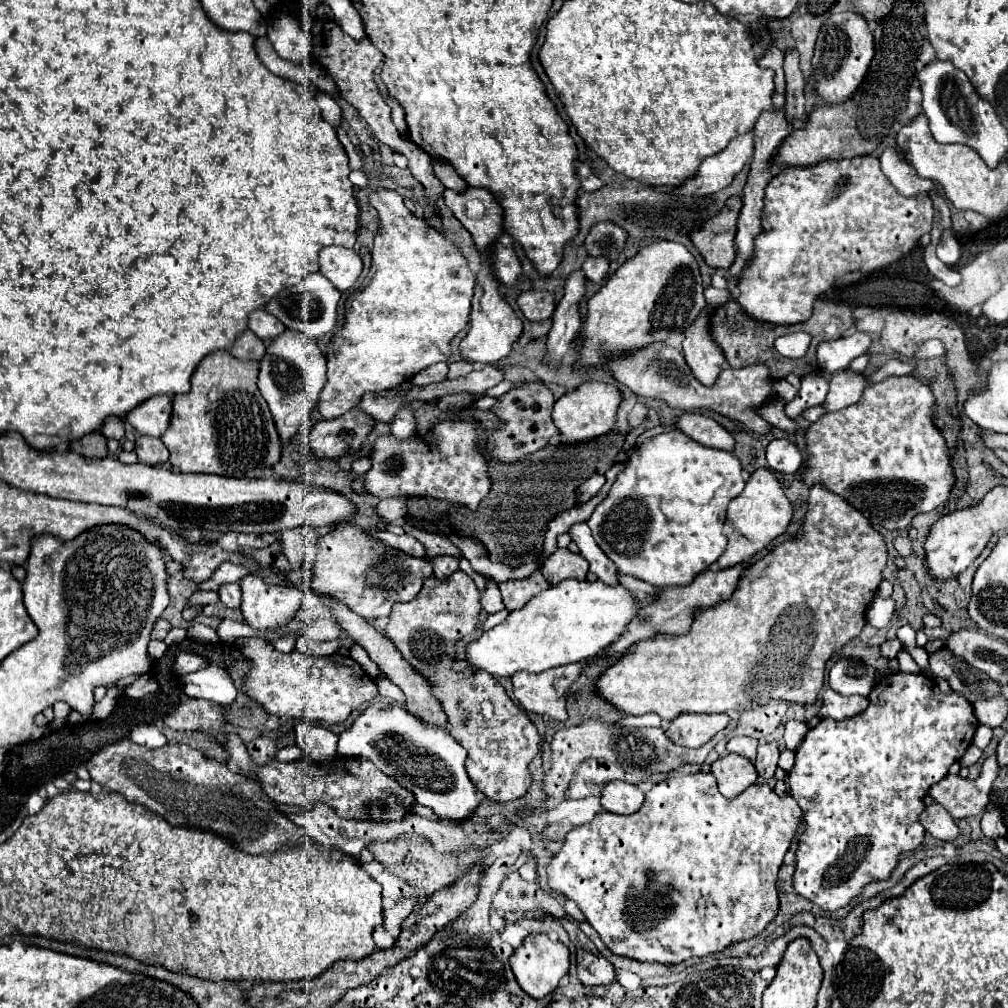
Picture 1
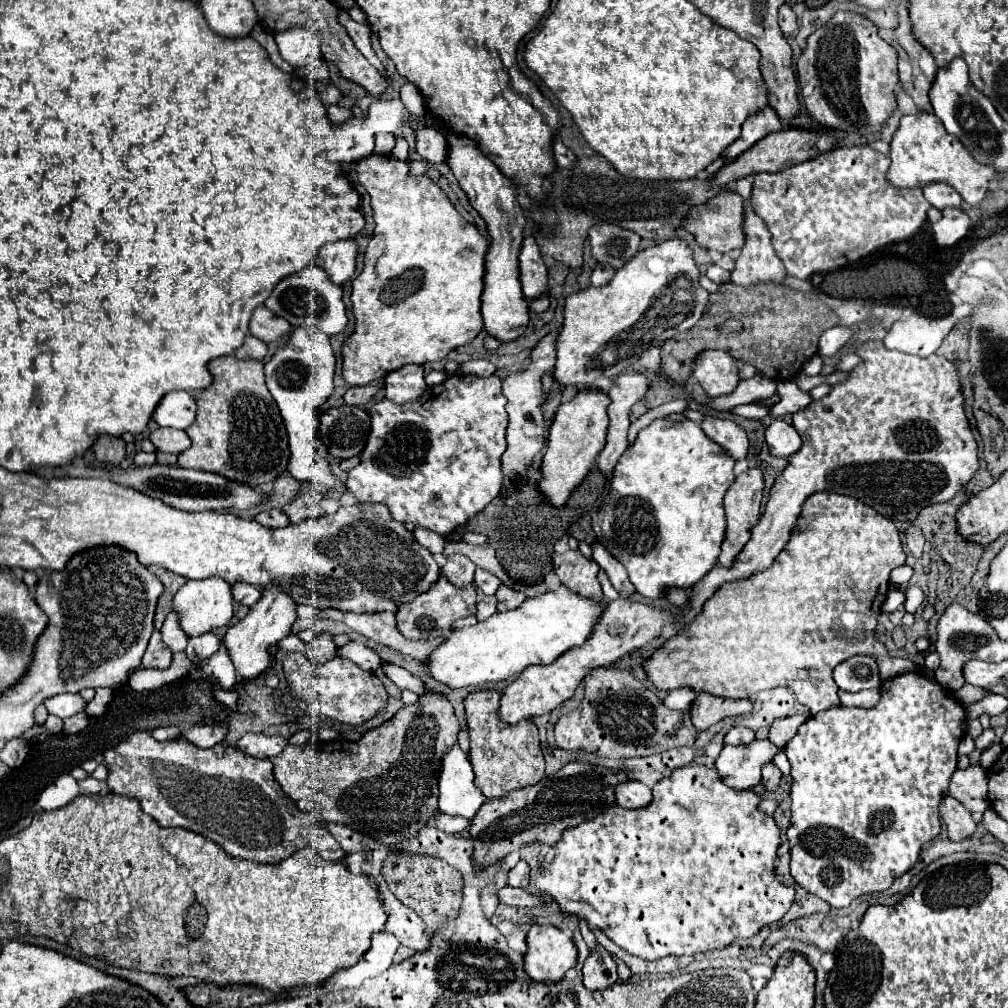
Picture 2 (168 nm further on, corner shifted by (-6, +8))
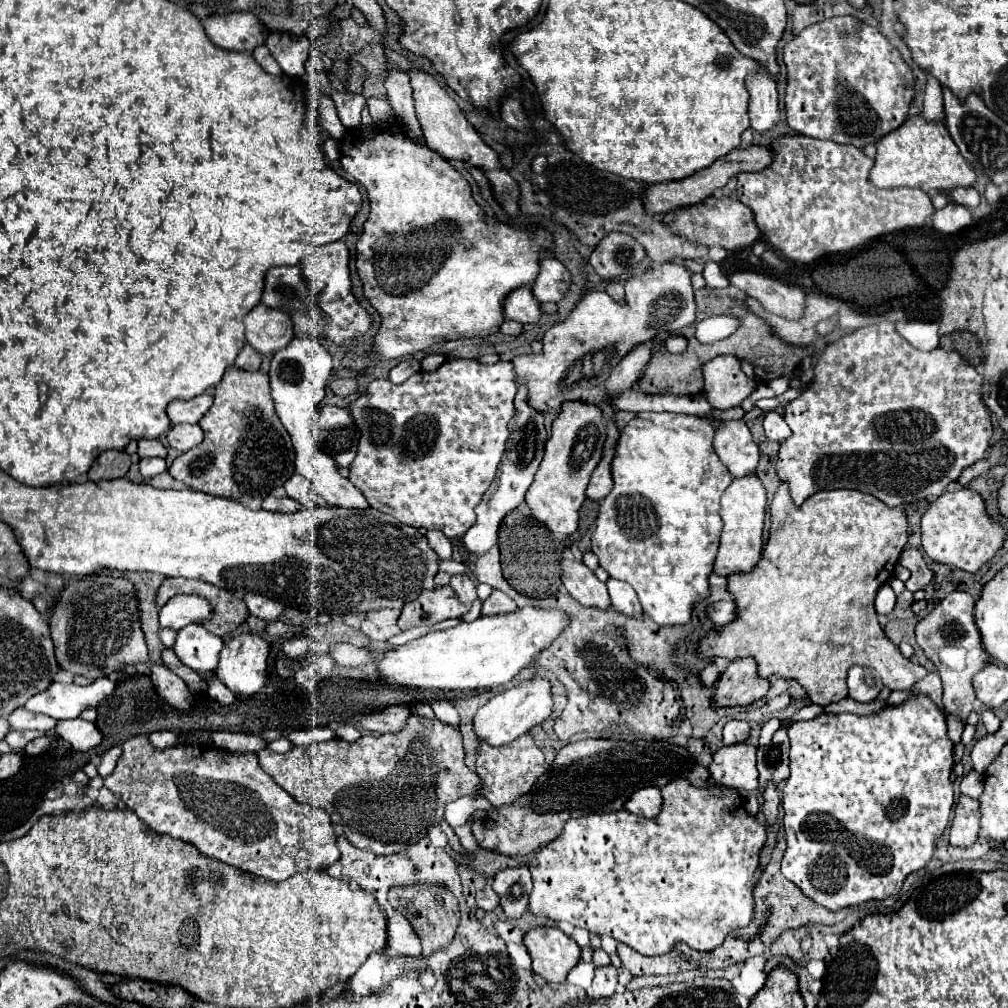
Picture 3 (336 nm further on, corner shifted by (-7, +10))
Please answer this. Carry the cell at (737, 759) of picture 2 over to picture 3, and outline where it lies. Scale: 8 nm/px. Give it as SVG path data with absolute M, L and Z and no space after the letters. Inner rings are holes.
M740 743L726 745L712 753L712 763L708 765L710 777L720 785L736 787L742 791L758 789L758 769L756 769L756 745Z

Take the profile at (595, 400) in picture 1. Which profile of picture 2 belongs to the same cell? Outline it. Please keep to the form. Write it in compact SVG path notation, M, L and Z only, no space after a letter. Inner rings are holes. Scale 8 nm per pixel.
M585 389L579 391L571 401L561 403L553 423L549 427L549 439L547 439L547 451L543 455L541 463L541 479L539 479L539 491L551 503L551 507L563 507L575 487L585 479L585 475L595 465L595 457L605 447L605 433L609 425L607 417L607 395L601 391Z

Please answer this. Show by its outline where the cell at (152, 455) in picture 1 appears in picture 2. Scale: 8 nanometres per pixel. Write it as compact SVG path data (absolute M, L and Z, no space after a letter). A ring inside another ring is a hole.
M157 429L149 435L157 451L167 451L167 453L181 453L191 447L191 439L185 431L181 429Z

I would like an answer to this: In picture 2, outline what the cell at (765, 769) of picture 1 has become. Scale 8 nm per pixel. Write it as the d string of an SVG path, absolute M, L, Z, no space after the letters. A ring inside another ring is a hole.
M769 761L769 763L763 767L763 779L761 779L763 789L765 789L767 793L773 793L773 791L779 787L779 781L781 781L781 771Z

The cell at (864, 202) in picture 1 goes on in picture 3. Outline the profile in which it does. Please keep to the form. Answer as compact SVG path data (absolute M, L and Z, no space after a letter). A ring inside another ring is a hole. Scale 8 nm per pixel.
M782 137L772 143L774 161L770 167L758 173L738 175L738 199L748 205L754 213L754 221L761 237L782 253L784 259L796 263L814 263L816 259L830 253L848 253L862 247L870 239L888 235L908 227L922 227L924 221L934 213L930 195L922 189L878 189L868 181L868 173L874 159L854 145L840 145L834 141L820 141L812 137Z

